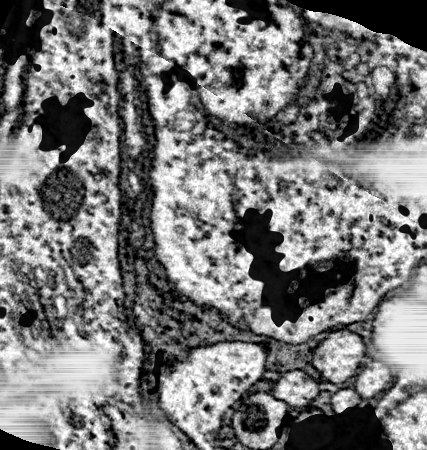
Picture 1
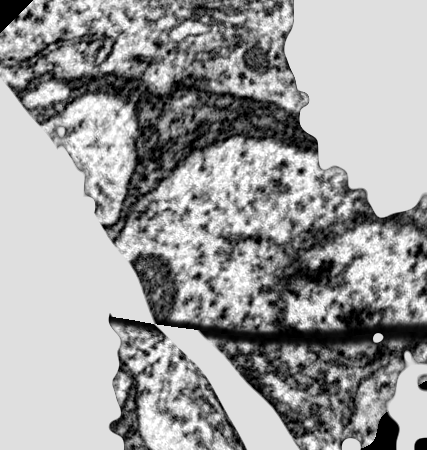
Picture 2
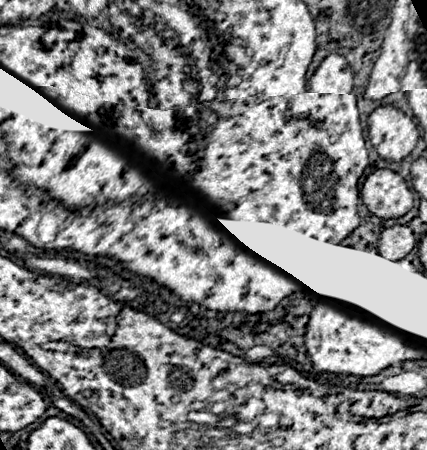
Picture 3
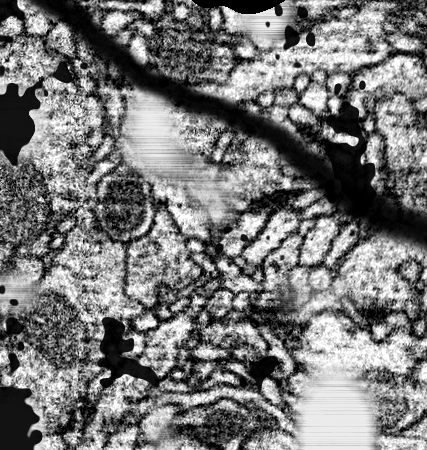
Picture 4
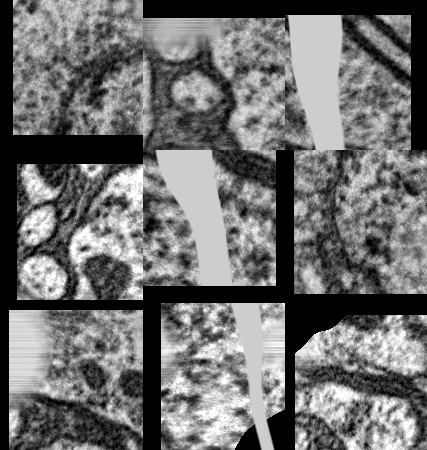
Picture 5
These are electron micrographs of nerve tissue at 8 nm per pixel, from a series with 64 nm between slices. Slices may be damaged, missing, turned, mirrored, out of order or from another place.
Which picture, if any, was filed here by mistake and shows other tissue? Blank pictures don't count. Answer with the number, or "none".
4

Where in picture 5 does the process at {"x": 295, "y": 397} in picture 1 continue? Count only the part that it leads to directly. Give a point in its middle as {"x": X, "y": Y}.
{"x": 38, "y": 226}

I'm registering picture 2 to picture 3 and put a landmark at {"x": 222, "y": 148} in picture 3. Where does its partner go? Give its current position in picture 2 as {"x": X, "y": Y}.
{"x": 250, "y": 310}

